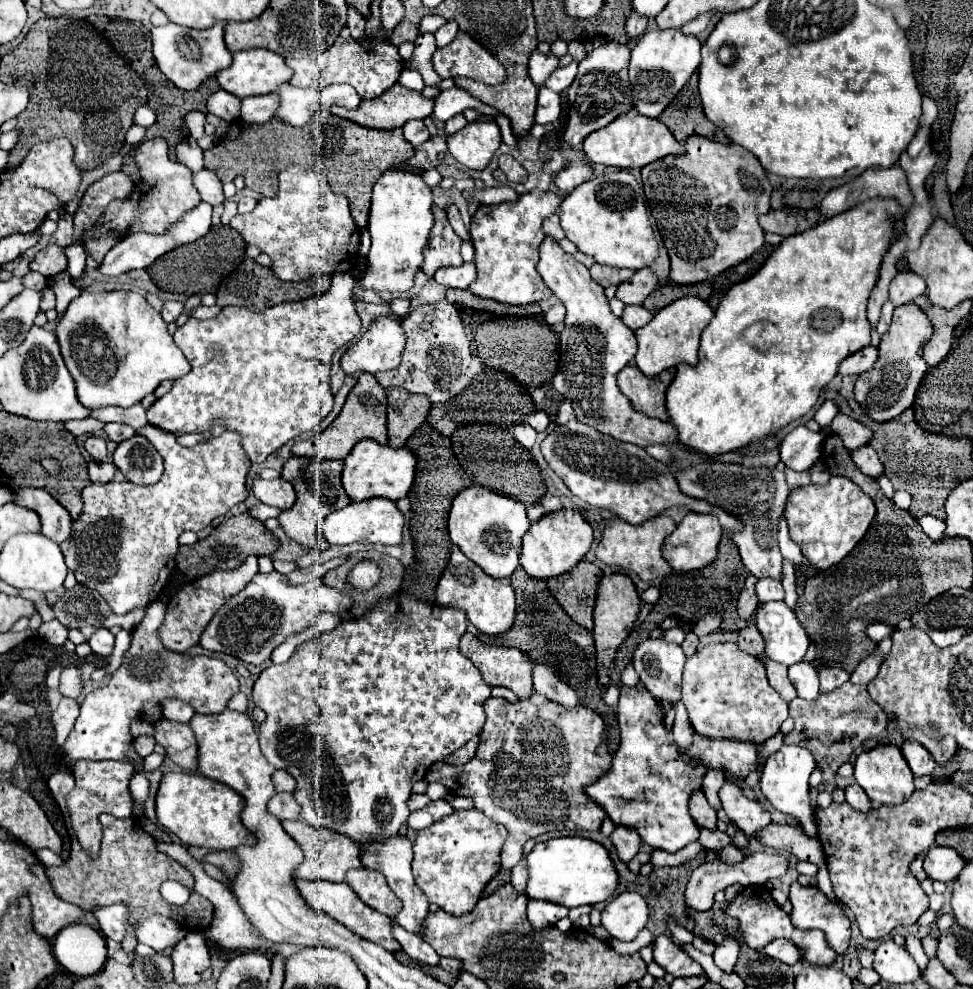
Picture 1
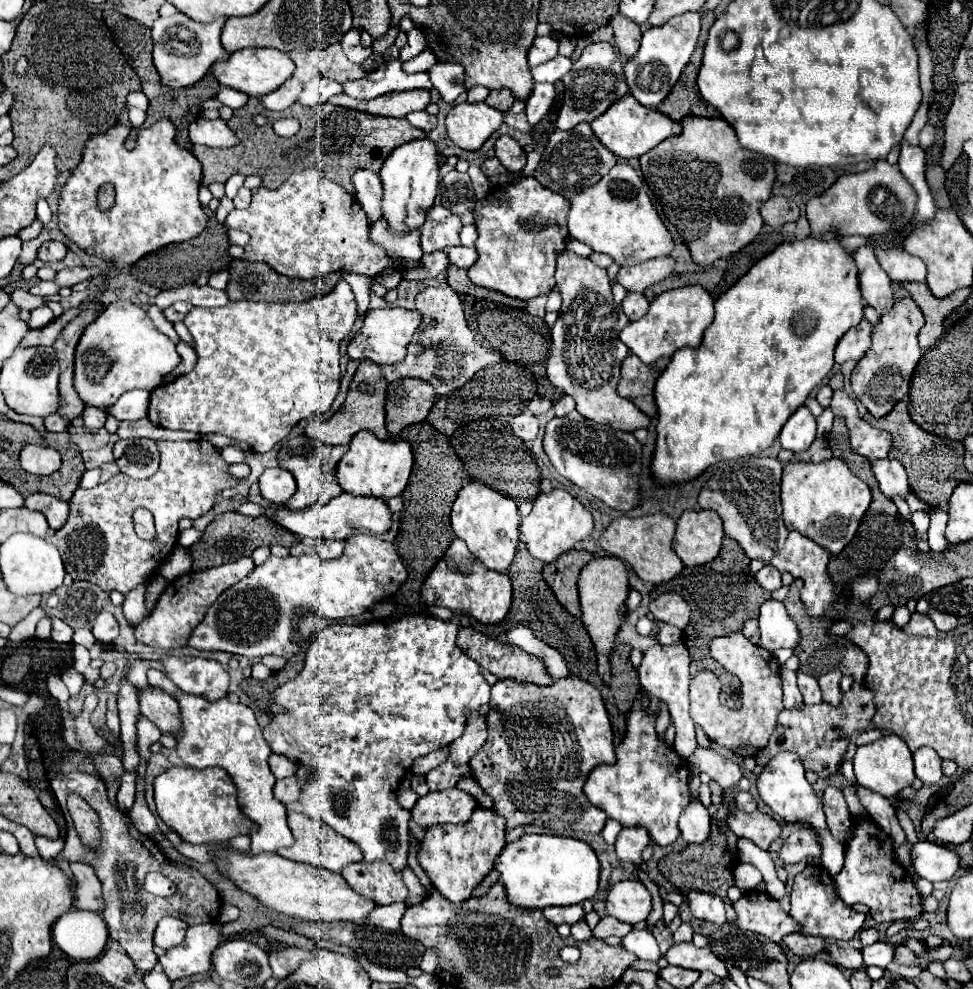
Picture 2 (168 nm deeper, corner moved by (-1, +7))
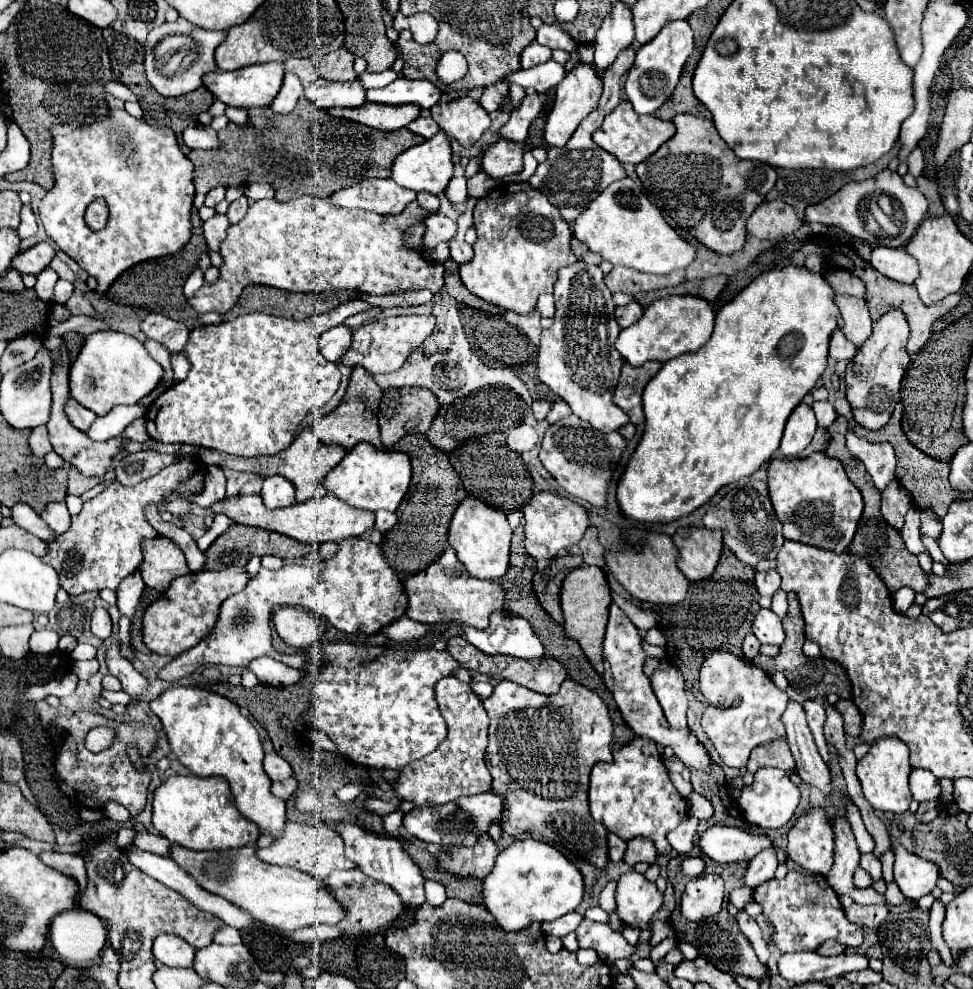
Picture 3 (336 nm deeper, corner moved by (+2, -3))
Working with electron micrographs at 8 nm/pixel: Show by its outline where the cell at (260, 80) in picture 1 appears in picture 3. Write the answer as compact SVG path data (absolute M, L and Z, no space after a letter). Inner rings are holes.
M263 63L263 65L253 65L253 67L245 67L245 69L237 69L237 71L213 71L203 75L203 85L215 95L215 99L223 101L225 105L231 107L263 107L263 105L271 105L279 87L281 87L281 77L283 77L285 69L281 63Z

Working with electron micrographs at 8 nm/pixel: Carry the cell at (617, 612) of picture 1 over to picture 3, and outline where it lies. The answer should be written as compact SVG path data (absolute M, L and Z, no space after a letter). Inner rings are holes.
M581 565L573 569L565 577L559 597L561 597L563 617L565 617L565 625L563 625L565 633L581 645L583 653L587 655L595 671L603 673L603 635L605 635L609 603L611 603L611 591L609 591L605 573L599 567L589 567L589 565Z

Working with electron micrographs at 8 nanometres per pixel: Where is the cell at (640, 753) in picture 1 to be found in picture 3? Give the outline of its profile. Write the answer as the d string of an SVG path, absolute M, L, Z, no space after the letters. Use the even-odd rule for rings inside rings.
M633 739L629 745L613 753L611 763L601 763L601 761L595 763L591 771L591 785L589 785L589 807L591 807L591 817L603 823L611 833L619 835L625 841L633 837L647 837L655 843L661 855L671 853L671 845L667 843L667 837L665 837L667 831L675 829L687 817L687 803L669 781L663 759L657 751L657 745L651 739Z

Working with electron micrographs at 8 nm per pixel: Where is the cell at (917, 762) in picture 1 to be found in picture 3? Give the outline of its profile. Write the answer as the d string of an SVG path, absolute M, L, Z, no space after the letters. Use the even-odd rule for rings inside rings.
M913 769L911 777L909 777L909 785L911 785L913 799L917 803L933 801L933 799L939 799L939 795L941 795L937 777L933 777L933 773L925 771L925 769Z

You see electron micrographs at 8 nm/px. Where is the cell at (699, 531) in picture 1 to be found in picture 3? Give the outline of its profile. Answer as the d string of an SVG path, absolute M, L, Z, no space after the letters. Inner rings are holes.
M679 527L673 535L673 543L679 549L677 567L689 581L709 577L721 557L723 541L721 531L707 527Z

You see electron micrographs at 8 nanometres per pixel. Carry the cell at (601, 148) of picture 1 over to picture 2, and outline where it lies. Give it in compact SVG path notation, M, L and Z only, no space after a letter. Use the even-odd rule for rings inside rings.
M624 95L620 101L616 101L616 105L612 105L612 109L608 109L608 113L600 117L600 121L592 121L590 127L598 137L598 141L608 151L612 151L616 157L622 157L622 159L640 157L648 153L652 147L656 147L658 143L662 143L664 139L670 139L682 133L680 123L672 121L670 117L664 117L664 113L656 109L644 109L644 105L640 105L632 95Z

